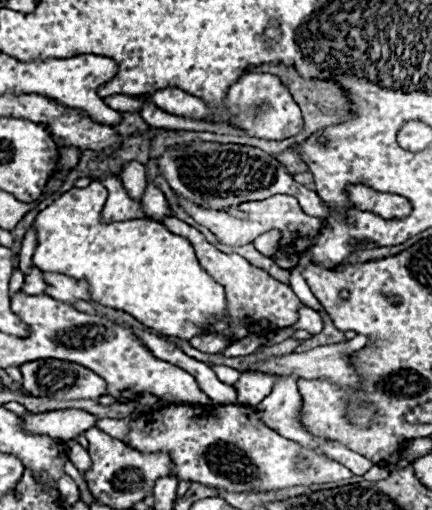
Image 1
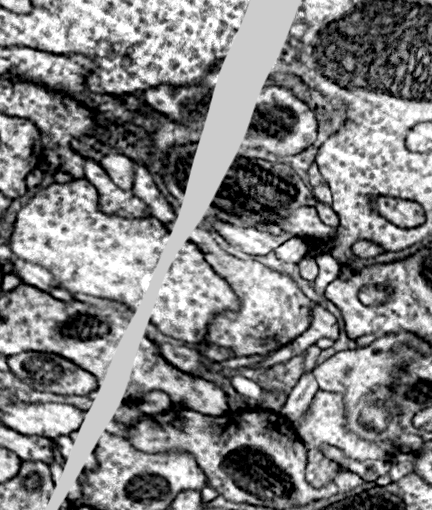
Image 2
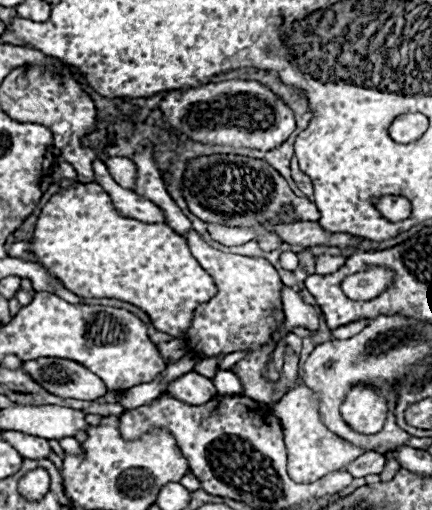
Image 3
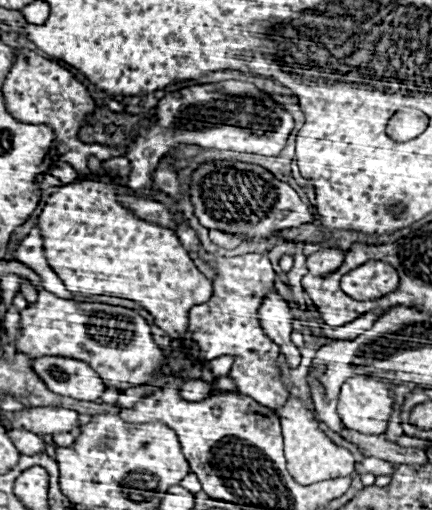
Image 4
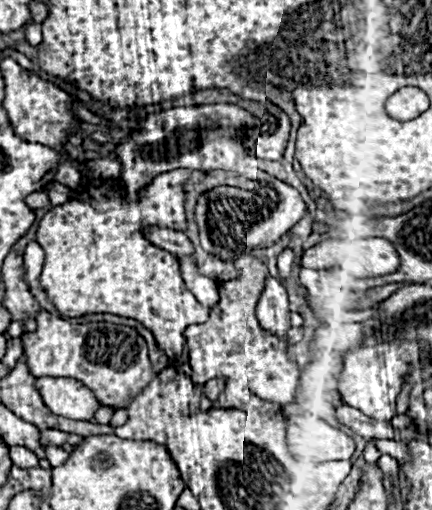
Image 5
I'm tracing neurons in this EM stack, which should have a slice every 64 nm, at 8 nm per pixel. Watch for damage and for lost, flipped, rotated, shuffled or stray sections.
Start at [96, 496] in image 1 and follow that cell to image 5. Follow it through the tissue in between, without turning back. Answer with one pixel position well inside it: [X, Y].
[97, 487]

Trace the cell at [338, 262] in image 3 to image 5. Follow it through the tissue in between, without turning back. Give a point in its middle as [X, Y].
[325, 254]

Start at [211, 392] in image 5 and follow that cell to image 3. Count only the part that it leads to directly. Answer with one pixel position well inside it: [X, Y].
[227, 361]

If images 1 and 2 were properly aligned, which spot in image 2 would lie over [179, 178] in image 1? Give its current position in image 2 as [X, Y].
[171, 174]

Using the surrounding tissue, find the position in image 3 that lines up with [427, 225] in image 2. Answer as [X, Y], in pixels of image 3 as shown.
[415, 220]

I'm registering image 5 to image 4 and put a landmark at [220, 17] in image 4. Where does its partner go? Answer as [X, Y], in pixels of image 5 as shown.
[217, 37]

